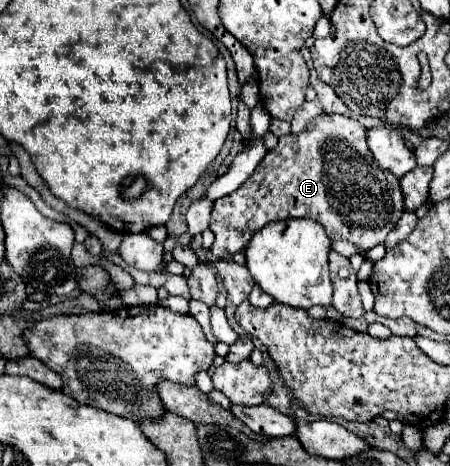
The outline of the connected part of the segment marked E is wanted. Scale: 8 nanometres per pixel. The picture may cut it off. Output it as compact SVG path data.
M320 114L308 122L304 132L280 136L278 146L266 154L250 178L238 190L214 202L210 230L214 232L216 240L210 252L216 258L228 260L236 252L244 250L252 240L252 234L264 228L264 224L286 218L312 218L324 226L330 240L348 240L364 250L370 250L386 240L386 234L398 222L402 212L404 200L400 182L392 172L380 168L380 164L374 160L366 142L364 126L348 116Z

